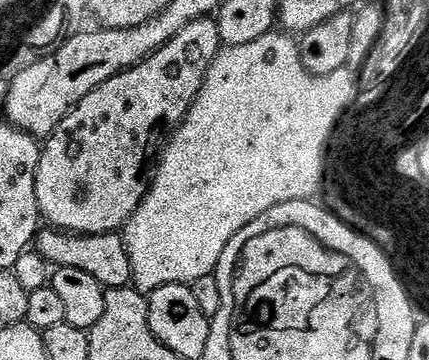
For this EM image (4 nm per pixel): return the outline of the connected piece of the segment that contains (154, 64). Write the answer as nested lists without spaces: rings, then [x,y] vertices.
[[[209,17],[198,21],[190,21],[190,25],[186,25],[186,29],[182,29],[182,33],[178,33],[178,37],[174,37],[166,46],[158,49],[149,59],[143,59],[138,66],[110,77],[110,81],[98,85],[98,89],[94,89],[86,97],[82,97],[79,105],[74,107],[70,114],[57,125],[54,133],[47,136],[46,142],[43,144],[38,173],[36,174],[36,192],[38,193],[38,205],[40,206],[41,216],[47,222],[49,219],[52,222],[49,224],[53,228],[67,231],[73,235],[110,235],[119,232],[124,224],[130,221],[130,217],[136,212],[140,202],[148,196],[148,185],[150,182],[148,176],[150,163],[148,167],[148,159],[153,158],[152,160],[155,160],[161,154],[166,140],[180,126],[181,121],[188,116],[188,111],[192,107],[193,101],[198,97],[198,93],[206,81],[210,65],[216,59],[216,56],[220,54],[221,50],[222,44],[215,18]]]

